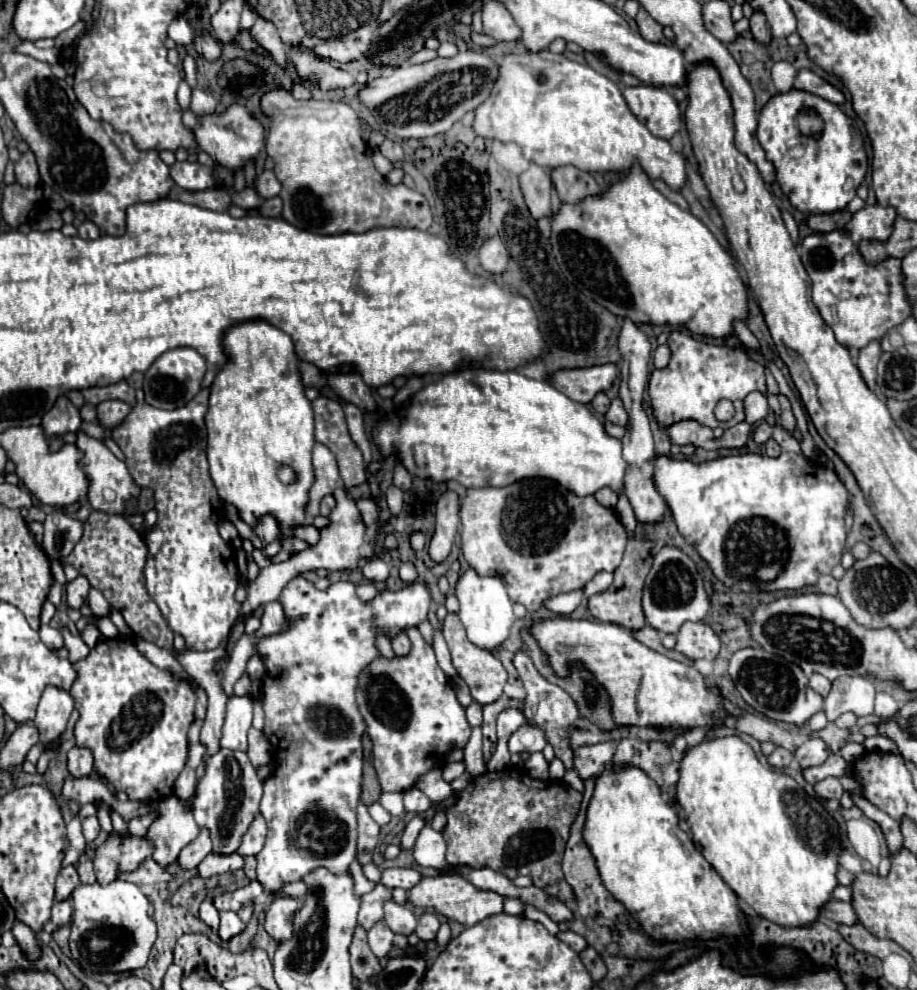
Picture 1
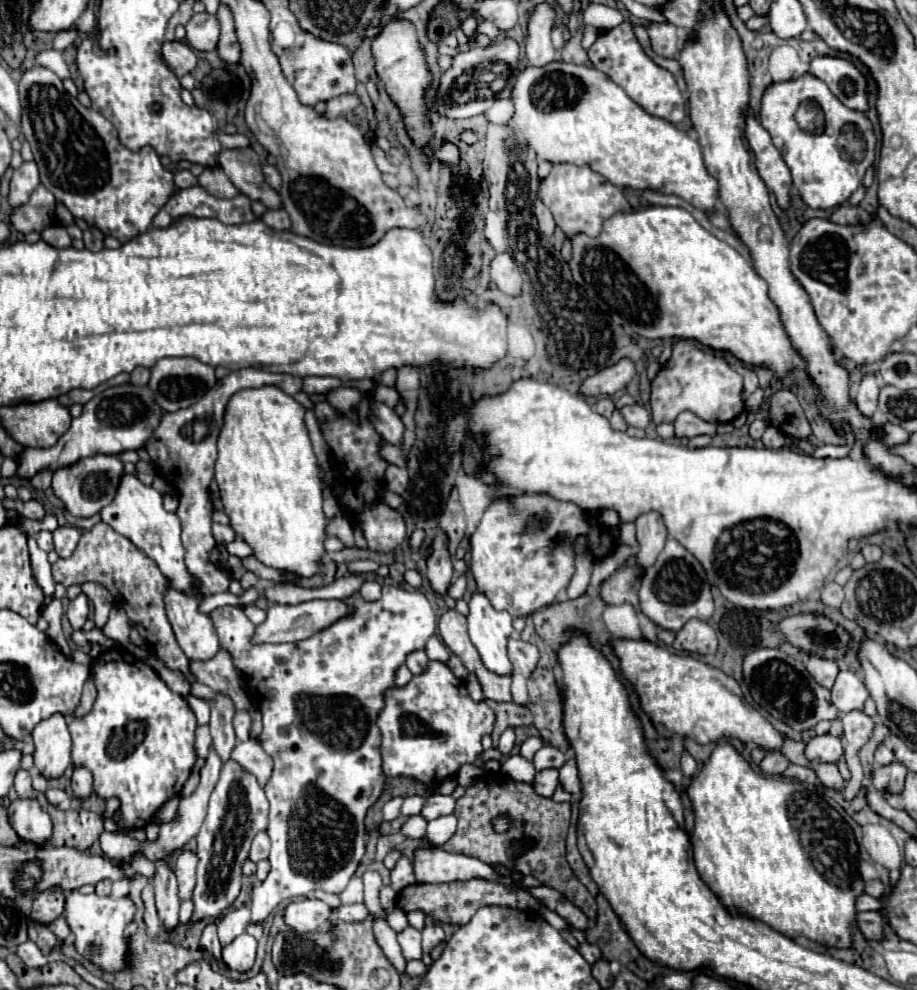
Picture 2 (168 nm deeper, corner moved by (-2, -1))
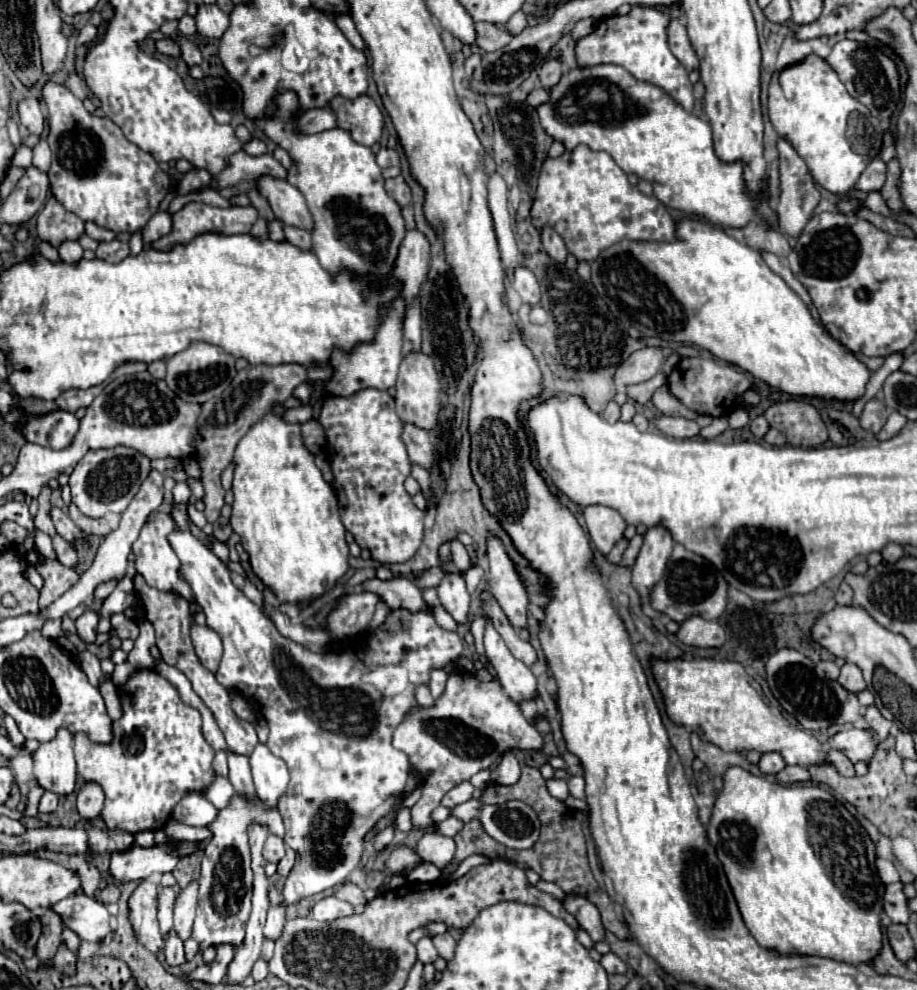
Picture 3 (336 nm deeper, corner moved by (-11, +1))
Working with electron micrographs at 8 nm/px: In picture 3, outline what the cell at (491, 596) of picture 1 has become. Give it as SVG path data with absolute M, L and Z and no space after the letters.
M486 622L484 648L486 648L486 656L496 672L496 680L502 684L504 692L516 704L520 704L524 700L534 700L538 696L536 676L524 662L518 662L510 654L508 646L504 644L504 640L500 638L500 634L494 630L494 626L490 622Z

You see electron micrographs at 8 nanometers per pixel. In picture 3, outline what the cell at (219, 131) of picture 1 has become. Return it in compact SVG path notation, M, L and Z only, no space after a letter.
M262 176L256 182L256 188L270 202L274 216L284 224L302 226L302 230L310 230L310 226L314 226L314 220L310 218L310 210L300 190L290 186L286 180Z

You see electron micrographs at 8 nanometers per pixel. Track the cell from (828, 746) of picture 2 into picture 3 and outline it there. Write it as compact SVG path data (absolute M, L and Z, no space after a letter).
M846 728L830 740L830 746L842 750L852 762L868 762L874 756L876 744L876 736L870 728Z

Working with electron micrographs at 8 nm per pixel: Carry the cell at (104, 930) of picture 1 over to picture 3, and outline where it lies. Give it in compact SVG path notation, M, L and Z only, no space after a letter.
M72 894L70 898L56 902L52 910L60 914L62 924L74 930L80 940L98 942L100 938L112 934L110 912L102 902L94 898L88 898L84 894Z

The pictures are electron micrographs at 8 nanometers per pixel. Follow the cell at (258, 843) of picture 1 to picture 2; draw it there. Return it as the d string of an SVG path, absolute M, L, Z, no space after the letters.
M259 832L259 834L253 838L249 858L251 858L253 862L259 862L259 860L265 860L267 856L269 856L269 836L267 836L267 832Z

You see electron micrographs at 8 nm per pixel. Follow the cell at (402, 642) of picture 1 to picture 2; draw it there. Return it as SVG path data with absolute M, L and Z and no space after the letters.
M421 650L421 652L411 652L405 660L407 668L413 672L413 674L421 674L425 670L425 664L427 664L427 654Z

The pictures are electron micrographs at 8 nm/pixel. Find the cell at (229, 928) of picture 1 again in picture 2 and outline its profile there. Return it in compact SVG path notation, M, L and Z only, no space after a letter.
M243 932L233 942L223 946L223 962L241 972L249 970L255 962L255 950L257 950L257 940L247 932Z

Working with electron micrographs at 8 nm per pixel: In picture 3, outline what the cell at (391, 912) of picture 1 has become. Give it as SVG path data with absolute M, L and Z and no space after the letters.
M422 938L422 940L416 944L416 948L418 948L418 960L420 960L422 964L432 964L432 962L438 958L438 952L436 952L436 948L434 948L434 944L432 944L432 938Z

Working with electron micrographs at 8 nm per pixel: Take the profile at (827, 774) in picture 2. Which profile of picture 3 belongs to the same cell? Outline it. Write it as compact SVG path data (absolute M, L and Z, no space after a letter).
M828 750L828 760L830 764L844 776L854 776L854 764L846 758L846 754L842 754L840 750Z

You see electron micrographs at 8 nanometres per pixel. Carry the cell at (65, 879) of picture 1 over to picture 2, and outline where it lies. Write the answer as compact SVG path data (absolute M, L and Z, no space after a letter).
M47 888L45 892L39 892L37 898L33 900L33 920L49 924L55 918L63 914L65 908L65 890L63 888Z

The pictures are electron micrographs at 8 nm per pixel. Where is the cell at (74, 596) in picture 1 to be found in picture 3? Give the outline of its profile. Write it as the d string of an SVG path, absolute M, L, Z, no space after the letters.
M86 610L78 620L76 620L76 630L82 642L92 644L96 640L96 628L98 628L98 614L92 610Z

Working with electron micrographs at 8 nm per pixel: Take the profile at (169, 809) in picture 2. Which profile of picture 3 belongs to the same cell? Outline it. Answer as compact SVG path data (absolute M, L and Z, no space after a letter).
M192 792L178 802L172 816L188 826L208 826L218 816L218 808L210 804L204 796Z

